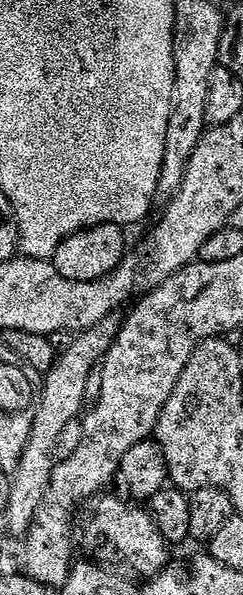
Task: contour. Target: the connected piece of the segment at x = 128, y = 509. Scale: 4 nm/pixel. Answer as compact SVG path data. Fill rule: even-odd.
M103 495L96 496L84 506L85 517L79 523L80 550L87 552L84 554L92 556L94 560L107 557L127 561L134 568L137 567L138 577L149 579L157 575L168 565L171 557L169 545L157 528L154 516L136 500L121 495Z

